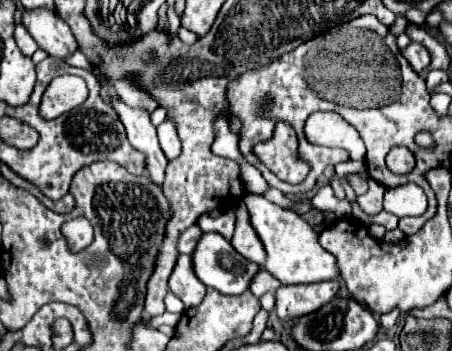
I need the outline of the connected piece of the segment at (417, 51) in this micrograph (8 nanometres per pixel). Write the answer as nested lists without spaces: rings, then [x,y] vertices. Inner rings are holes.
[[[410,44],[406,50],[402,50],[402,54],[410,62],[412,70],[416,70],[416,74],[424,74],[424,68],[428,68],[432,60],[430,52],[422,44]]]

